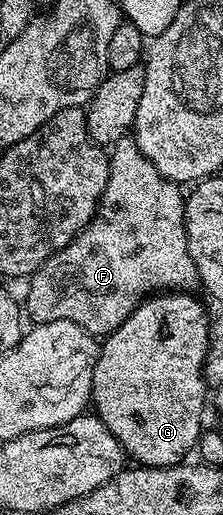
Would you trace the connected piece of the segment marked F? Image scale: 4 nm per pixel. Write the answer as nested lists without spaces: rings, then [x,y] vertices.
[[[125,137],[119,139],[111,148],[108,155],[108,180],[106,181],[106,189],[102,193],[100,203],[96,206],[96,213],[83,231],[76,234],[76,238],[71,239],[61,251],[54,253],[54,257],[50,257],[42,264],[38,270],[32,274],[27,280],[28,283],[28,307],[26,303],[26,315],[32,318],[33,324],[49,323],[50,321],[74,321],[74,325],[78,325],[82,329],[86,329],[93,337],[106,337],[114,329],[118,329],[122,325],[122,321],[126,319],[129,313],[140,306],[145,299],[157,293],[188,293],[199,284],[200,278],[196,272],[194,261],[190,257],[190,249],[186,241],[186,231],[184,229],[184,201],[185,196],[180,195],[181,188],[177,184],[171,183],[166,177],[162,177],[158,173],[158,169],[154,169],[154,165],[143,155],[138,149],[135,138]]]

